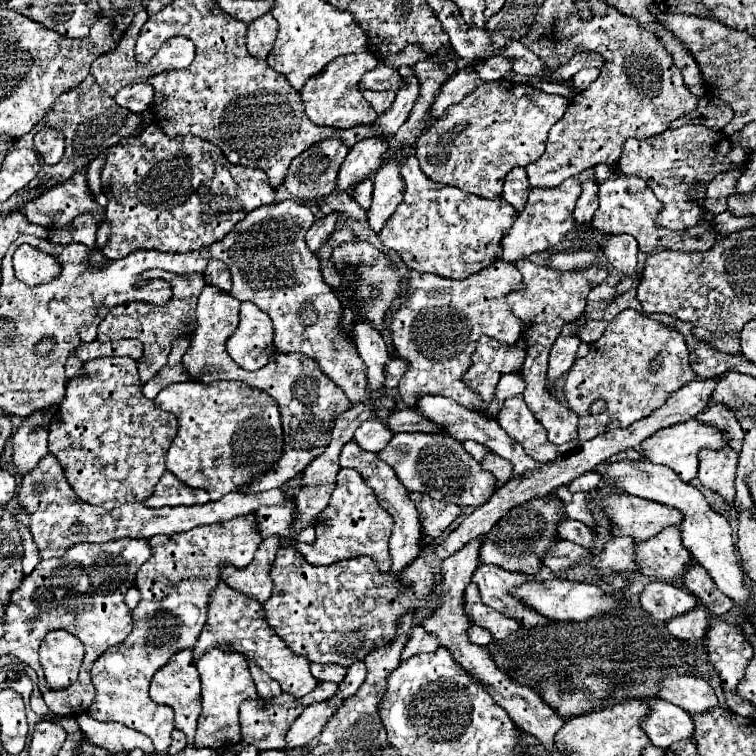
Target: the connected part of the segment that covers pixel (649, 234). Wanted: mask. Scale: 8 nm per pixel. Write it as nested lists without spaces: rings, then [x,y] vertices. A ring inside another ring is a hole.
[[[612,174],[606,182],[600,184],[598,198],[600,198],[600,208],[592,218],[592,226],[606,236],[632,234],[638,240],[640,250],[646,252],[646,254],[650,254],[654,250],[702,252],[716,242],[716,232],[712,230],[712,226],[706,220],[702,220],[694,228],[688,228],[688,230],[682,230],[682,232],[674,232],[674,230],[666,230],[666,228],[656,226],[654,218],[656,218],[658,210],[662,208],[662,204],[652,194],[652,190],[646,188],[646,182],[642,182],[642,178],[638,178],[638,176]]]

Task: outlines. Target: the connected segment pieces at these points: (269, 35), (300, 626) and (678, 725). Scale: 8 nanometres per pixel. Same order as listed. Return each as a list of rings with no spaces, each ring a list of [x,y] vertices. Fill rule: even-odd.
[[[266,14],[258,20],[254,20],[252,24],[248,24],[248,32],[246,32],[248,52],[254,58],[264,60],[268,56],[268,52],[272,50],[272,46],[274,46],[276,32],[278,32],[278,24],[272,18],[272,14]]]
[[[290,544],[280,546],[276,560],[272,564],[272,582],[274,592],[270,600],[264,604],[264,618],[268,626],[290,646],[292,652],[302,654],[310,662],[334,662],[348,668],[354,660],[364,658],[376,646],[390,642],[396,634],[396,622],[406,612],[406,608],[428,606],[426,596],[434,586],[434,574],[428,564],[418,558],[398,576],[388,576],[378,572],[378,566],[370,558],[354,558],[346,562],[338,562],[332,566],[312,566],[302,554]]]
[[[652,698],[650,714],[642,720],[642,730],[658,748],[668,748],[678,740],[688,740],[694,734],[692,718],[678,706],[662,700]]]

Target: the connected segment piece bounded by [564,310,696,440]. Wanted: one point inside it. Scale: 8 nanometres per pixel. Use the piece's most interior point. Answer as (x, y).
(638, 362)

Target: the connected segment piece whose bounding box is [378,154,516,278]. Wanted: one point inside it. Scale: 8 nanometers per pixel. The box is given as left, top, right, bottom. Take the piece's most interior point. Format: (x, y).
(441, 229)

